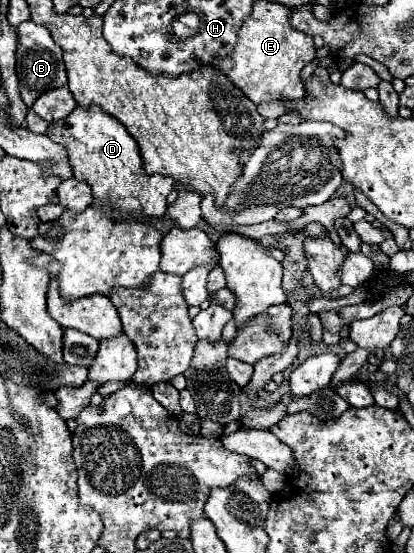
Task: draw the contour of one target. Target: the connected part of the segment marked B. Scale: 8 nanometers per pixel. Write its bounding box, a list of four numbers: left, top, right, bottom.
[17,21,67,107]

